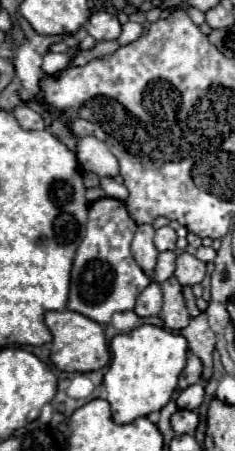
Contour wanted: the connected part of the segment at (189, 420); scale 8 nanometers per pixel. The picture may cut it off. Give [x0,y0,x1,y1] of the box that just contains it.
[171,411,197,433]

